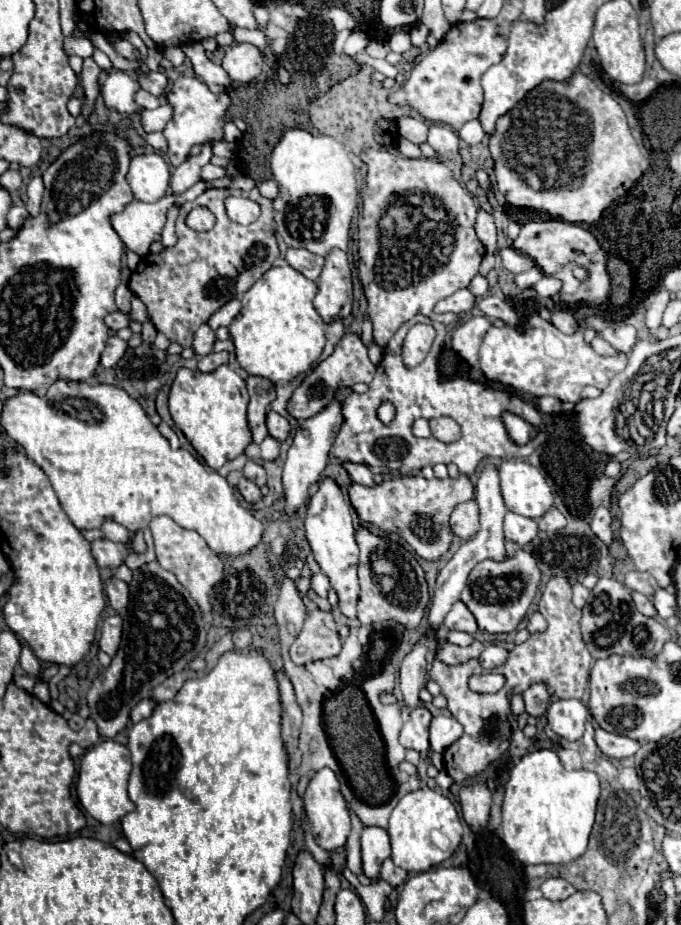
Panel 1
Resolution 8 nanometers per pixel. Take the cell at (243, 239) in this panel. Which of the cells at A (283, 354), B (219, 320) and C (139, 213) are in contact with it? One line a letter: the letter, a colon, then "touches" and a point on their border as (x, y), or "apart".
A: touches (255, 280)
B: touches (221, 306)
C: touches (192, 198)

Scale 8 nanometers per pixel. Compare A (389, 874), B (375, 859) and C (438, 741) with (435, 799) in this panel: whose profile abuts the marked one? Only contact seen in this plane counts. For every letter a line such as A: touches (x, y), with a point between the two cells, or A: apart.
A: touches (398, 865)
B: touches (389, 842)
C: apart

